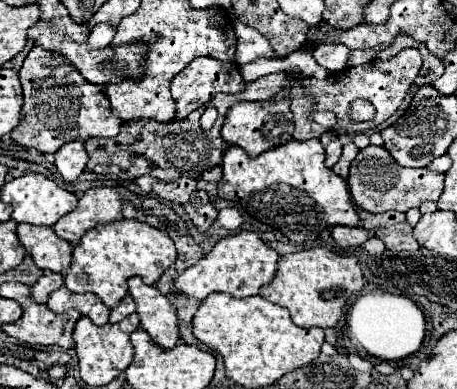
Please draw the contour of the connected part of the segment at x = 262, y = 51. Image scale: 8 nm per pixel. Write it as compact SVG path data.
M239 19L233 21L235 31L237 31L237 53L235 53L235 61L241 63L249 63L255 61L257 57L267 57L267 59L277 59L277 55L273 53L271 43L253 27L243 25Z

